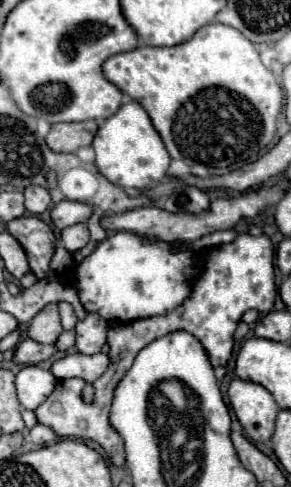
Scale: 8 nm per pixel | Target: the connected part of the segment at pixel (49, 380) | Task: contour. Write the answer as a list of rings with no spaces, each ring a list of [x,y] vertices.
[[[26,365],[16,373],[16,395],[26,409],[36,409],[54,391],[54,385],[52,371],[38,365]]]

